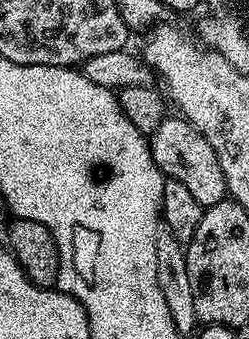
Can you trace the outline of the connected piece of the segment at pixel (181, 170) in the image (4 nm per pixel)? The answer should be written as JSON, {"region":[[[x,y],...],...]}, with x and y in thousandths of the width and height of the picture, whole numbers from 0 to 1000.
{"region":[[[675,342],[627,378],[618,395],[598,398],[602,457],[635,501],[679,534],[739,543],[771,578],[819,614],[888,596],[912,581],[900,507],[884,496],[884,472],[867,472],[867,448],[851,448],[851,425],[835,425],[827,404],[743,348],[727,342]]]}

